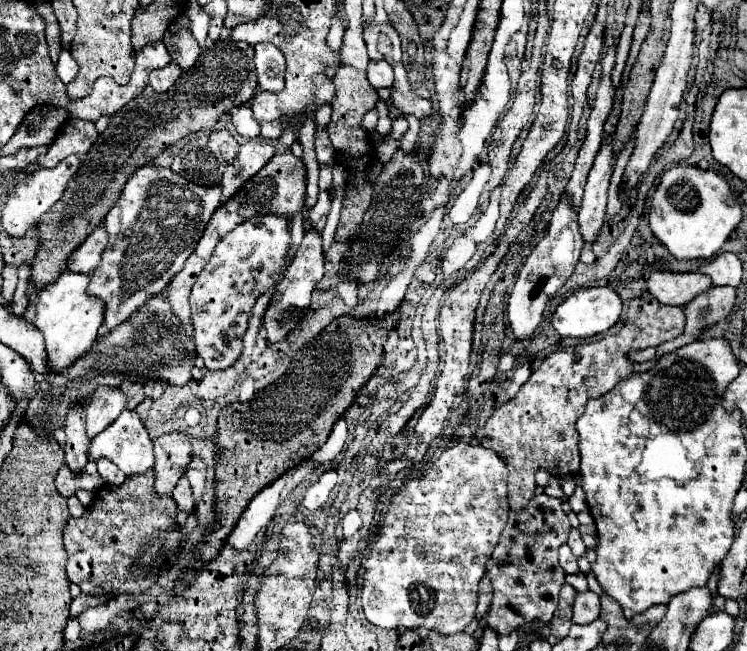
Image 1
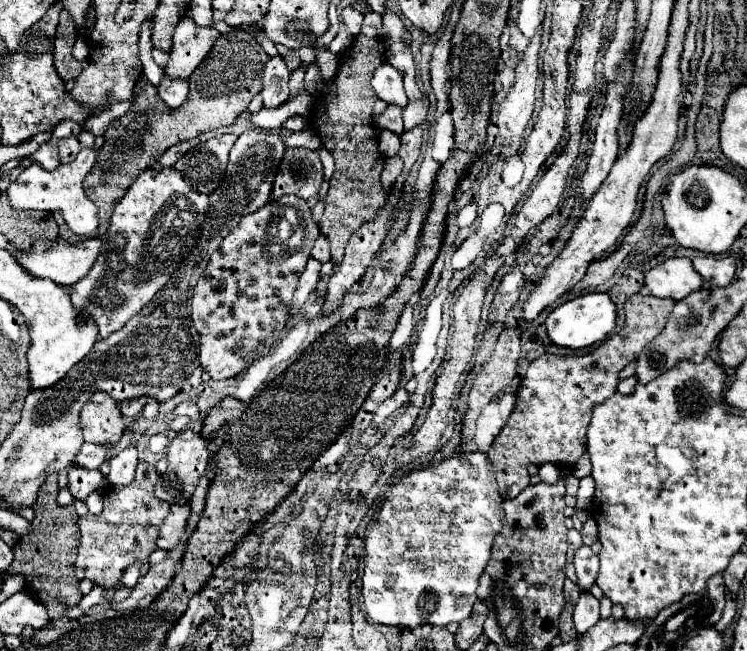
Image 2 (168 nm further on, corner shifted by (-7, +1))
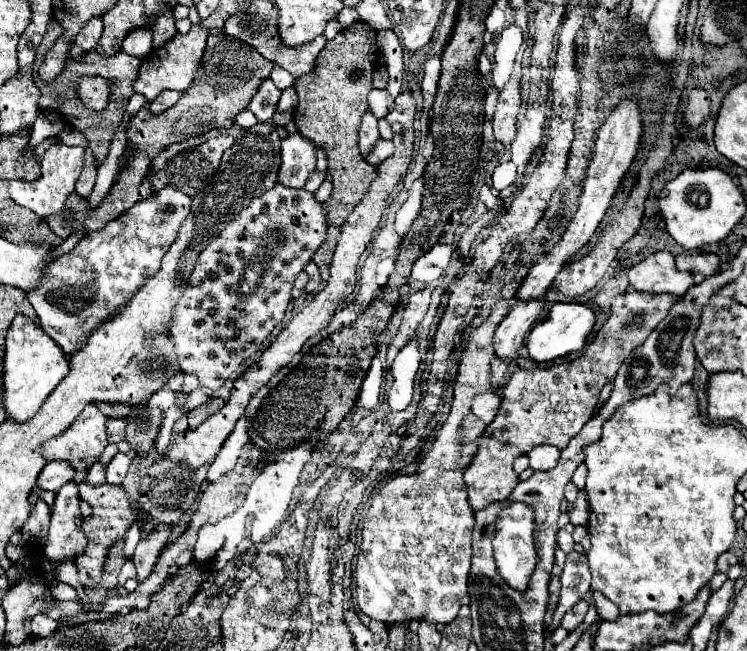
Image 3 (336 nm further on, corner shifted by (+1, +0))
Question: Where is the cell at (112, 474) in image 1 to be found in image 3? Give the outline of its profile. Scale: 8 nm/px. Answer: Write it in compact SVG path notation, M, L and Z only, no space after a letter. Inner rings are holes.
M118 452L118 454L110 460L110 464L108 464L108 468L106 468L106 482L108 482L108 484L122 484L124 476L126 476L126 472L128 472L128 466L130 466L130 458L128 458L126 454Z

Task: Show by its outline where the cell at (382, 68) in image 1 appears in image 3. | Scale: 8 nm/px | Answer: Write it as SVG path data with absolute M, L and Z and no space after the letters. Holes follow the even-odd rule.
M372 88L368 94L368 104L370 104L370 112L376 118L384 118L392 108L394 108L394 98L388 94L388 90L380 90L380 88Z

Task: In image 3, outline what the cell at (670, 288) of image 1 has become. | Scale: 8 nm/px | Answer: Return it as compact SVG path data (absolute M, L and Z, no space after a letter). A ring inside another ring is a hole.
M656 252L632 266L628 270L628 280L640 292L674 294L676 298L682 298L686 290L694 286L692 274L680 272L670 252Z

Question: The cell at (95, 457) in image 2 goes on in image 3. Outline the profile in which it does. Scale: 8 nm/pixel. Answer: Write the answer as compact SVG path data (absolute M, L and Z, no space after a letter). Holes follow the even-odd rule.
M48 462L38 478L36 488L44 488L44 490L52 490L58 492L66 482L70 482L76 476L74 466L70 466L68 462Z

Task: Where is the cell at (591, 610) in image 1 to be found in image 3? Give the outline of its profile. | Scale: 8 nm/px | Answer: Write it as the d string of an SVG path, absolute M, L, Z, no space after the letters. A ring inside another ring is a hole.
M582 600L582 602L578 602L574 608L570 608L570 610L564 614L564 618L562 618L560 626L562 626L562 628L566 628L568 632L570 632L570 630L574 630L574 628L578 628L578 626L584 622L586 612L588 612L588 602L586 602L586 600Z

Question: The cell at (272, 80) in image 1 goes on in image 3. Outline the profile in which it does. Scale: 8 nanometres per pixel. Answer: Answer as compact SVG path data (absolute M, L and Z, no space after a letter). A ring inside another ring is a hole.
M264 78L264 82L260 84L260 88L258 88L258 92L252 98L248 108L254 112L254 116L260 122L266 122L274 116L278 100L280 100L280 90L274 86L274 82L270 78Z

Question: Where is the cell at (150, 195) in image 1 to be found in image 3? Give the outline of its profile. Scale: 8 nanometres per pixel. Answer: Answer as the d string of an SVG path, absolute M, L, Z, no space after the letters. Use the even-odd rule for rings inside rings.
M162 188L142 198L102 230L86 234L68 254L60 256L48 270L42 286L28 292L40 326L66 354L86 346L88 336L108 322L144 286L146 278L160 270L164 254L178 238L178 230L190 214L190 196L174 188Z

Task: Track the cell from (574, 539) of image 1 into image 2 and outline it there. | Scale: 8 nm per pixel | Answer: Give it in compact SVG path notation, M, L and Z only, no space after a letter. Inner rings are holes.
M582 545L574 555L574 565L576 565L580 591L590 591L590 587L596 583L596 575L598 575L598 569L600 569L598 555L594 555L590 547Z

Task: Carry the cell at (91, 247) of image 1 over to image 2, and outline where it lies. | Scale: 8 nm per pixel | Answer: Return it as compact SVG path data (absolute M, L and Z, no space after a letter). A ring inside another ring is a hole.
M40 239L30 249L12 251L12 255L16 257L16 263L30 275L40 279L50 279L56 285L68 285L68 287L74 285L74 281L82 279L90 271L90 265L94 265L94 257L98 257L98 253L100 253L100 239L84 239L84 241L78 241L76 245L64 239L54 239L54 241Z

